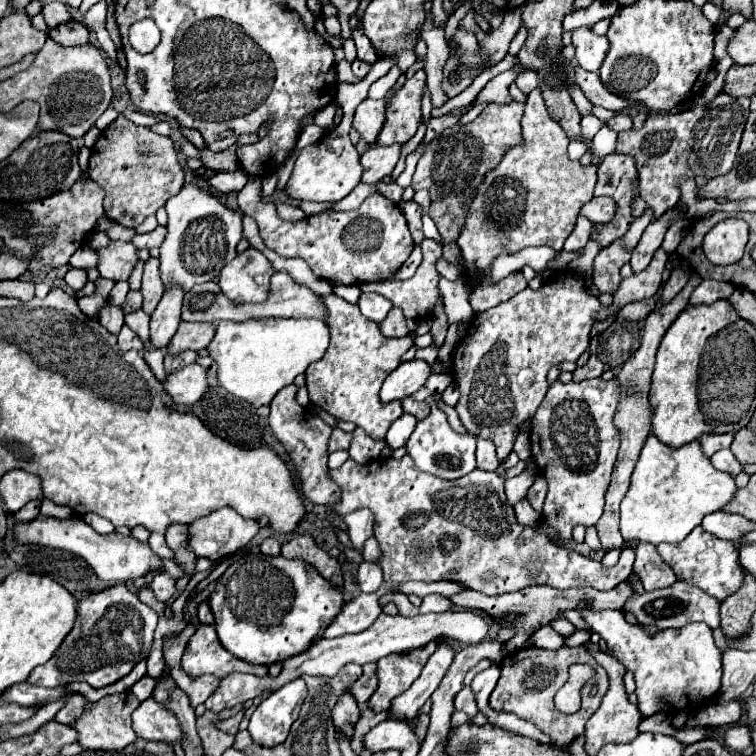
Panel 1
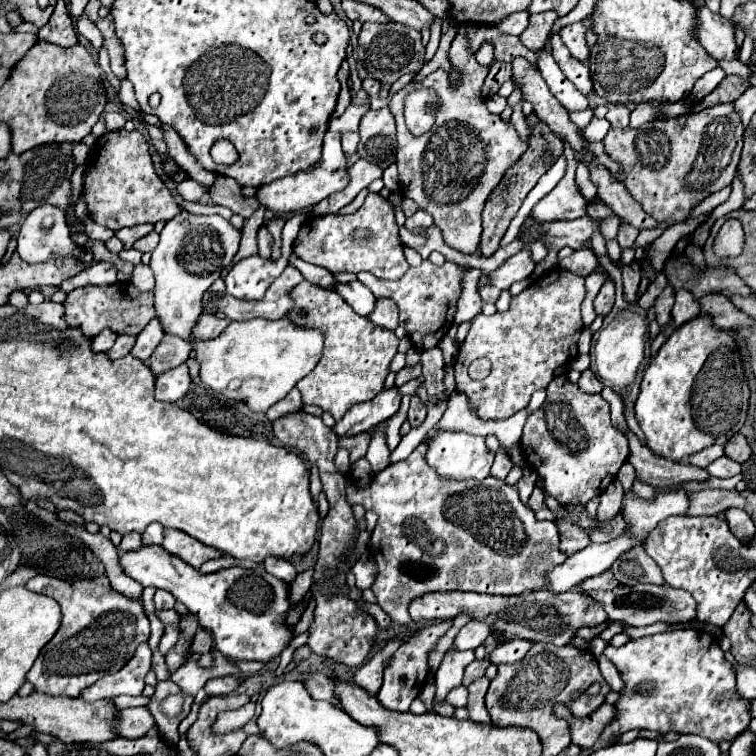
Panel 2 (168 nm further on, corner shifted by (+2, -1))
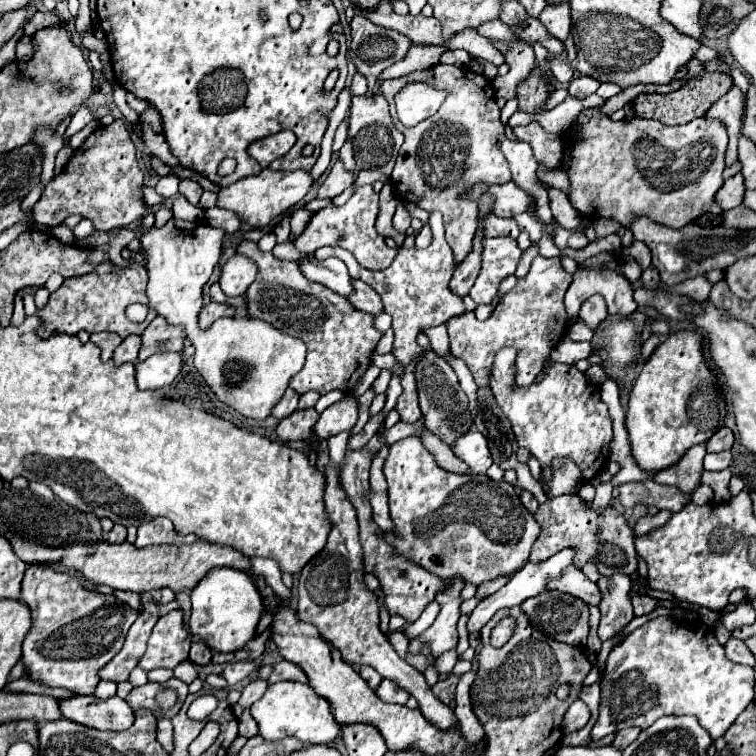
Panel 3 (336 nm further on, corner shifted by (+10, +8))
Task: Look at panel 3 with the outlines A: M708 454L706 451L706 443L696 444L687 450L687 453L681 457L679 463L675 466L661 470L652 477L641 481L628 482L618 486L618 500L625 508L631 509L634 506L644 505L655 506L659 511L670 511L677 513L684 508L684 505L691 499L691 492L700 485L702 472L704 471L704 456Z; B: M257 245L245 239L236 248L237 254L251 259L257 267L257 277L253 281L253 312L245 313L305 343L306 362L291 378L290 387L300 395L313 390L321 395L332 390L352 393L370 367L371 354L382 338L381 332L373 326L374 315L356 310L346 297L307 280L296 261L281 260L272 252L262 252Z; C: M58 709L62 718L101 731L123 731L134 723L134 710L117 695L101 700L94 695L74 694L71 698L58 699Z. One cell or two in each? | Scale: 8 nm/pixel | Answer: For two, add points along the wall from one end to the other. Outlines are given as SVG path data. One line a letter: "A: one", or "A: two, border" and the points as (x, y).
A: two, border (652, 477), (658, 483), (675, 486), (683, 492), (690, 492)
B: one
C: one

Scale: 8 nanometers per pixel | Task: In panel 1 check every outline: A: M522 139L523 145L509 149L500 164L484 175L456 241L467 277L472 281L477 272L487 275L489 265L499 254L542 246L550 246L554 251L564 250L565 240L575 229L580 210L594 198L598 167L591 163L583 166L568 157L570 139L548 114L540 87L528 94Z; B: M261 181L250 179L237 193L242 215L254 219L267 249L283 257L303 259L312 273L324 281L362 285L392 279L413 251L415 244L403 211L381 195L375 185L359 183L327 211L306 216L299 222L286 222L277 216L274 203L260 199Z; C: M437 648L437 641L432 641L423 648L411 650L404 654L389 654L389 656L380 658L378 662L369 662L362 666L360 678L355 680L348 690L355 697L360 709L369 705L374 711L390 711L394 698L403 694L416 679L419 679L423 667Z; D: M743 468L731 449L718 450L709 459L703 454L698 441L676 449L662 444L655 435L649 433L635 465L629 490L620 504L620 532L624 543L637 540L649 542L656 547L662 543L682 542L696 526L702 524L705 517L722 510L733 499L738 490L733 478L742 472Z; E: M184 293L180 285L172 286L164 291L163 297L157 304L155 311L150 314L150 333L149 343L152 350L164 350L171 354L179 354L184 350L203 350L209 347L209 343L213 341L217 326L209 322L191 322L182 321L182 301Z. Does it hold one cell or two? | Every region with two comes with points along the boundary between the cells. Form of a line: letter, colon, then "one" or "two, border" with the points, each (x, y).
A: one
B: two, border (377, 192), (371, 193), (354, 209), (338, 210), (331, 208)
C: two, border (377, 662), (375, 673), (378, 684), (368, 698), (368, 704)
D: two, border (710, 459), (710, 463), (715, 468), (729, 473), (733, 477)
E: two, border (181, 320), (168, 342), (166, 350)

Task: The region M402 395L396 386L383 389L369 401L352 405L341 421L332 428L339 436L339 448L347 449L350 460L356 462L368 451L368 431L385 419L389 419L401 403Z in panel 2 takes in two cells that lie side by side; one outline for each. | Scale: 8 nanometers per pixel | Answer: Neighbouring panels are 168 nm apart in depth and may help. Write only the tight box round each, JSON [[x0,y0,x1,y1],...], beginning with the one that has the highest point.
[[332,386,401,438],[338,433,370,462]]

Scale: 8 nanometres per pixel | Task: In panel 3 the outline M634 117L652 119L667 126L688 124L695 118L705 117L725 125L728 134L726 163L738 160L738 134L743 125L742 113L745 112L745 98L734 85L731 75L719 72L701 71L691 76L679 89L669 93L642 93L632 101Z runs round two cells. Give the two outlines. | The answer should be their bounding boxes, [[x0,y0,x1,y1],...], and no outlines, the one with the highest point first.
[[632,71,734,126],[705,85,745,164]]

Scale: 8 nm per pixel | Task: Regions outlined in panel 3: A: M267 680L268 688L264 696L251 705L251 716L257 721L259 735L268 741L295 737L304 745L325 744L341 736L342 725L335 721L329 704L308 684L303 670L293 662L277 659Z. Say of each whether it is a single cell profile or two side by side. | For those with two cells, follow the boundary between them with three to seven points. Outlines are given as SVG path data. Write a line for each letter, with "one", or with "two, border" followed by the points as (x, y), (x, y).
A: two, border (307, 683), (282, 680), (268, 685)

